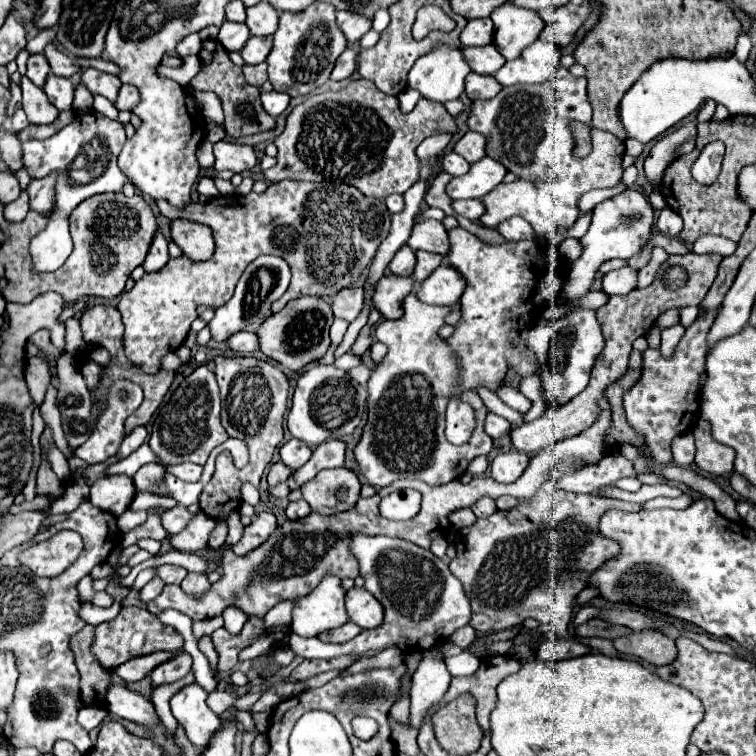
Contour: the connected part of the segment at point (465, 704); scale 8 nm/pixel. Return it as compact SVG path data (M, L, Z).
M471 696L453 700L435 712L431 720L435 726L435 736L447 752L469 754L479 748L483 730L475 720L475 700L471 700Z

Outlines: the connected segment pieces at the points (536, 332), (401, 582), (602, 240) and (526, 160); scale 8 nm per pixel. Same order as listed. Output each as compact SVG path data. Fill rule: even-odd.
M573 310L555 322L539 318L527 330L523 330L523 336L543 364L541 378L545 382L549 404L563 406L573 396L583 392L583 388L587 388L595 356L599 356L603 350L603 334L593 310Z
M353 534L353 554L359 560L365 588L381 602L385 620L379 628L363 630L359 636L345 644L327 644L319 638L289 636L289 648L301 658L341 658L361 656L369 650L399 648L401 652L423 652L431 646L439 646L449 640L451 634L469 624L471 604L463 590L463 584L449 572L449 566L437 558L431 550L423 550L411 542L387 538L387 536L363 536Z
M627 190L619 196L613 196L601 204L597 204L593 210L593 222L591 222L587 234L581 238L583 254L571 264L569 284L563 288L565 298L573 300L573 298L585 294L589 290L589 286L593 284L595 272L599 270L601 262L611 260L611 258L627 260L633 254L637 254L651 234L651 224L653 224L653 208L641 192Z
M559 68L553 78L545 84L531 84L531 86L509 86L503 88L495 98L491 100L473 100L467 116L467 128L483 134L487 138L487 156L499 160L509 172L517 174L523 180L529 180L537 188L535 196L535 212L542 212L553 220L557 228L571 228L579 216L579 198L595 188L615 186L621 180L621 160L625 152L625 144L611 132L591 128L591 144L593 150L587 158L573 158L573 134L569 130L569 122L579 120L585 124L591 124L591 104L587 100L587 80L573 76L567 68Z

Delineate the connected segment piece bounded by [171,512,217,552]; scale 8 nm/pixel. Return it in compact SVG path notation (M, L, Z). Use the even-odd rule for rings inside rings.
M199 512L183 532L171 536L171 544L177 550L187 550L187 552L203 550L209 544L209 534L213 532L215 524L217 522L211 516L207 516L205 512Z

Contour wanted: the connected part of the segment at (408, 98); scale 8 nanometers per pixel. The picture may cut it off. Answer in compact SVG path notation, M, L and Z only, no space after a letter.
M407 88L407 90L403 90L403 92L401 92L397 98L399 98L401 112L411 112L411 110L415 108L415 104L421 100L419 92L415 92L413 88Z

